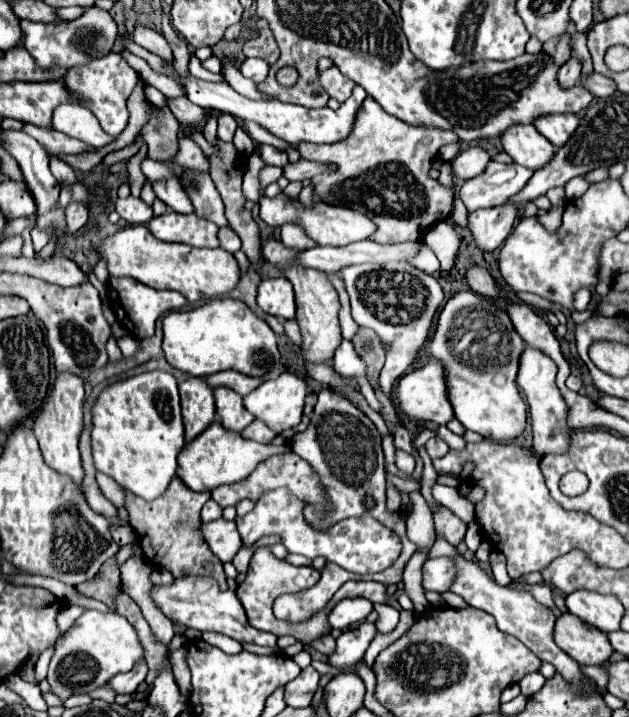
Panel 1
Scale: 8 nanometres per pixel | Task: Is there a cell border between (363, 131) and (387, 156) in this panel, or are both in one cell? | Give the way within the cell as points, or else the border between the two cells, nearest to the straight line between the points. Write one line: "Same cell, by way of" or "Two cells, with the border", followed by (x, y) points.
Same cell, by way of (381, 139)

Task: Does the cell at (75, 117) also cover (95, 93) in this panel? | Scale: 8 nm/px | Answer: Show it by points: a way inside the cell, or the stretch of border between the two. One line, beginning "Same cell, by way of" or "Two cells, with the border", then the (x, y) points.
Two cells, with the border (84, 105), (87, 106), (94, 113), (94, 116), (96, 116), (96, 118), (100, 121), (102, 128), (105, 129), (105, 131), (109, 135), (116, 137)

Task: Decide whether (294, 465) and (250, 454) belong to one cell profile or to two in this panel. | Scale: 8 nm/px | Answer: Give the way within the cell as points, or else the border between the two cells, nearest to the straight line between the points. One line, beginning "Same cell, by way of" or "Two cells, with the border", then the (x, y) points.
Two cells, with the border (211, 492), (213, 489), (218, 488), (218, 486), (235, 484), (240, 482), (240, 480), (244, 480), (266, 458), (292, 451)

